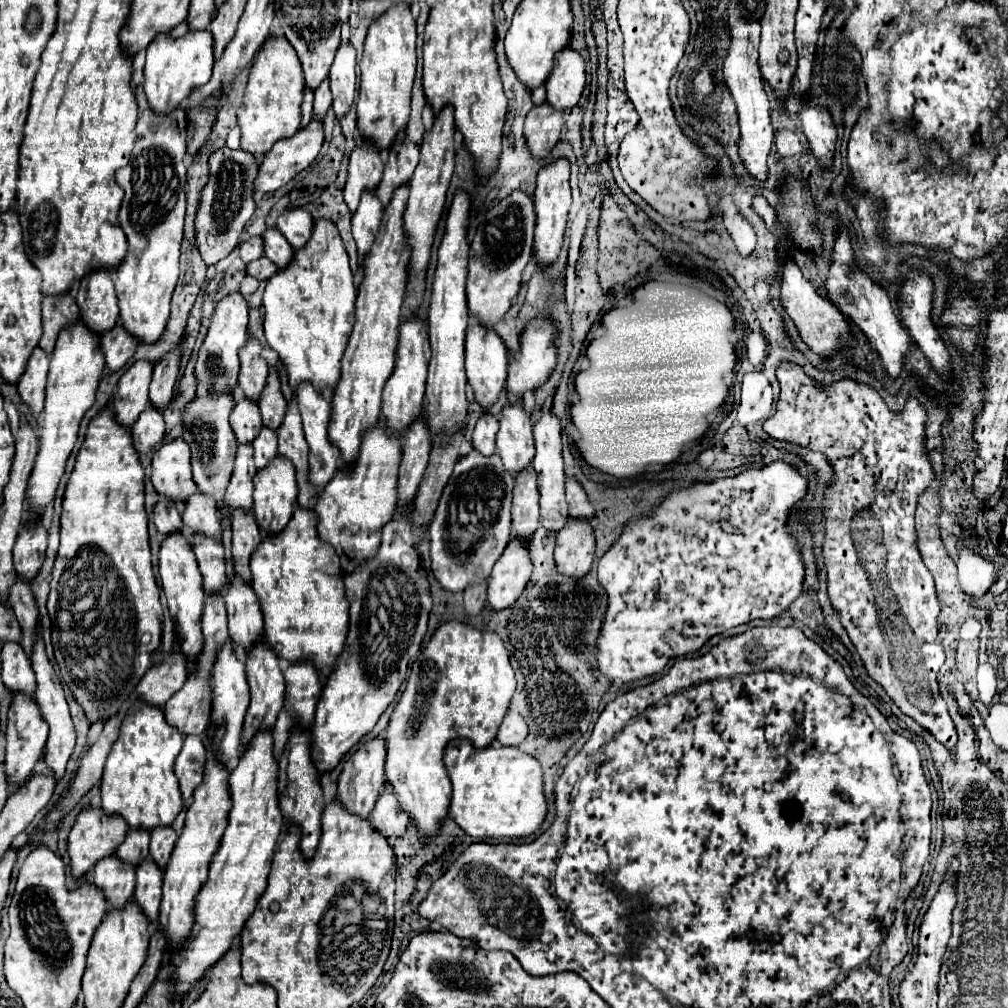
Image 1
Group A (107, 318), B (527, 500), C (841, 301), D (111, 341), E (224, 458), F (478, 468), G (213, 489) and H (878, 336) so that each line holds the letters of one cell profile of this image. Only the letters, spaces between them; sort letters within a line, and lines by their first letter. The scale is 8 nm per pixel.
A
B
C H
D
E G
F

